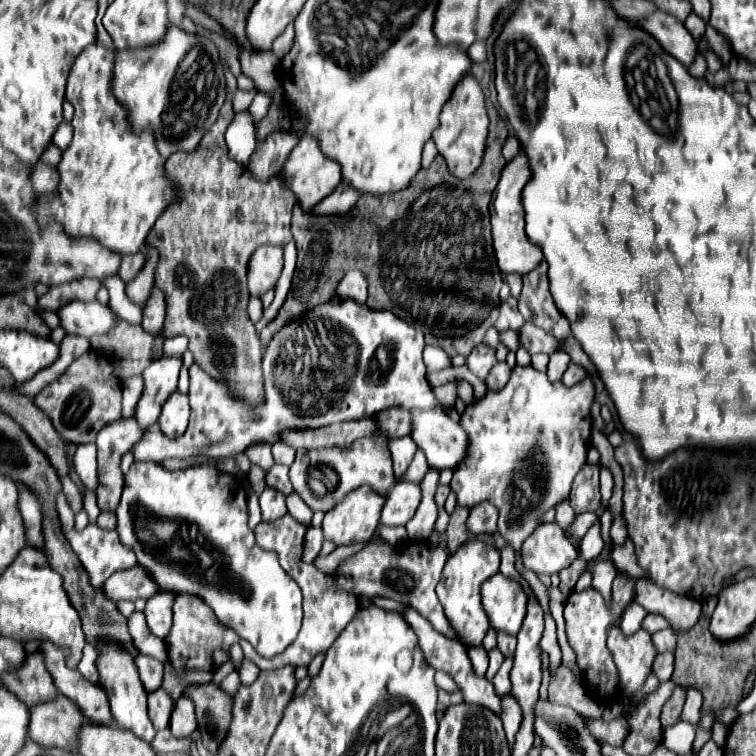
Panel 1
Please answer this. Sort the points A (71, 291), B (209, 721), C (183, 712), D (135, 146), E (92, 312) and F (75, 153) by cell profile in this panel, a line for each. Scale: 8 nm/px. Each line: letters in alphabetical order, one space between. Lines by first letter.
A
B
C
D F
E

